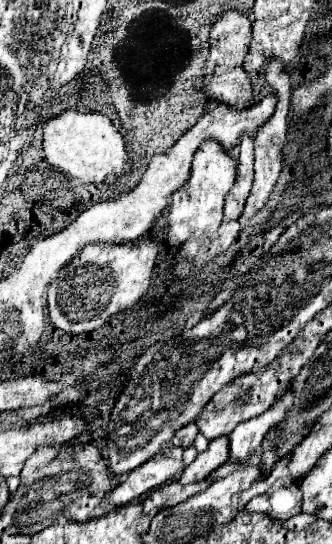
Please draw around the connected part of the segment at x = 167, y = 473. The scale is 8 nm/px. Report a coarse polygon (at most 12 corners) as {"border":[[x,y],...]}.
{"border":[[166,446],[124,476],[134,498],[178,478],[182,448]]}

